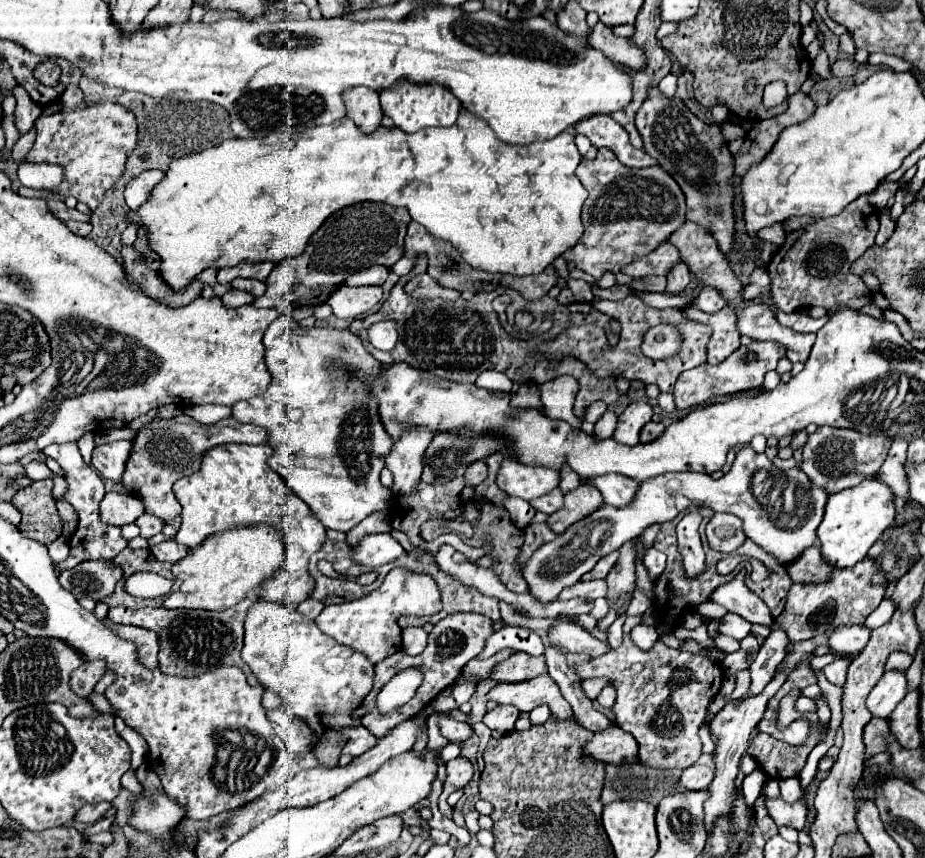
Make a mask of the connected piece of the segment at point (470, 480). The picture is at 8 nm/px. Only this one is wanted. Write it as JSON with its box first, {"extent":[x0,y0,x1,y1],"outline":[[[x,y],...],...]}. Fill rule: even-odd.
{"extent":[464,460,488,486],"outline":[[[482,460],[470,464],[470,466],[466,468],[466,474],[464,474],[466,484],[470,484],[470,486],[478,486],[478,484],[482,484],[484,478],[486,478],[486,472],[488,472],[488,468],[486,468],[486,464],[484,464]]]}

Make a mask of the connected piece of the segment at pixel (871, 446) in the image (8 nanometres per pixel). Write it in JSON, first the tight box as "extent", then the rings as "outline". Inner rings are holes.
{"extent":[800,426,892,494],"outline":[[[820,426],[814,434],[808,436],[808,442],[804,444],[800,468],[808,474],[810,480],[814,480],[814,486],[822,486],[830,494],[836,494],[876,474],[888,456],[890,444],[892,440],[884,434],[860,434],[856,430]]]}

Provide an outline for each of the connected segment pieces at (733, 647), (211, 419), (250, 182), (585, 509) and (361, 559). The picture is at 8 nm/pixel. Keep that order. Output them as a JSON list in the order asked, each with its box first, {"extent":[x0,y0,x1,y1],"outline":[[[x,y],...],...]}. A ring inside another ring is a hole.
[{"extent":[714,636,740,652],"outline":[[[718,636],[714,642],[716,642],[724,652],[736,652],[736,650],[740,648],[740,640],[736,640],[736,638],[732,638],[732,636]]]},{"extent":[183,404,230,424],"outline":[[[216,404],[188,406],[183,412],[202,424],[216,424],[222,418],[230,418],[230,408]]]},{"extent":[128,110,588,292],"outline":[[[462,110],[460,118],[454,126],[426,128],[426,130],[420,130],[414,134],[402,134],[402,130],[396,130],[396,128],[388,130],[382,126],[374,134],[364,136],[354,126],[354,122],[350,118],[342,118],[330,126],[316,126],[314,130],[304,130],[300,134],[294,134],[288,140],[286,140],[286,134],[270,134],[266,138],[250,138],[250,140],[232,138],[232,140],[226,140],[220,146],[214,146],[210,150],[172,160],[168,170],[166,170],[166,176],[162,178],[162,182],[158,182],[154,186],[148,202],[144,202],[136,212],[130,210],[128,222],[136,224],[140,228],[146,228],[148,246],[160,256],[158,274],[176,292],[186,290],[190,286],[190,282],[194,282],[196,276],[208,268],[222,270],[228,266],[238,266],[240,262],[274,262],[274,264],[278,264],[282,260],[296,258],[298,254],[302,254],[306,250],[310,236],[324,224],[324,220],[330,214],[334,214],[336,210],[340,210],[344,206],[366,202],[366,200],[386,202],[390,206],[408,208],[414,222],[422,224],[432,236],[448,240],[472,268],[478,268],[478,270],[484,270],[490,274],[530,276],[530,274],[544,272],[546,266],[550,266],[558,256],[562,256],[568,248],[574,248],[578,244],[580,236],[584,234],[584,226],[580,222],[580,212],[582,212],[584,200],[588,198],[588,192],[582,186],[582,182],[578,180],[578,176],[574,174],[576,166],[580,164],[580,152],[574,144],[574,134],[576,134],[574,130],[564,130],[562,134],[558,134],[558,138],[552,138],[550,142],[532,142],[530,146],[524,146],[524,148],[512,148],[510,144],[502,142],[490,130],[490,126],[486,126],[484,122],[478,122],[478,118],[470,118],[470,114],[466,114],[466,110]]]},{"extent":[548,482,602,534],"outline":[[[588,482],[564,494],[564,506],[548,516],[548,526],[554,534],[562,534],[574,522],[586,518],[602,504],[602,494]]]},{"extent":[352,534,404,566],"outline":[[[368,534],[354,546],[352,562],[360,566],[382,566],[394,562],[404,548],[390,534]]]}]

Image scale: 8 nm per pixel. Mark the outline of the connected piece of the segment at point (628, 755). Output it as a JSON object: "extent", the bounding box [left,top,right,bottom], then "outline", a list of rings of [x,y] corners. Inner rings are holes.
{"extent":[582,724,638,764],"outline":[[[610,724],[606,730],[596,732],[594,738],[582,746],[582,752],[604,764],[622,764],[634,762],[638,756],[638,744],[632,734]]]}

